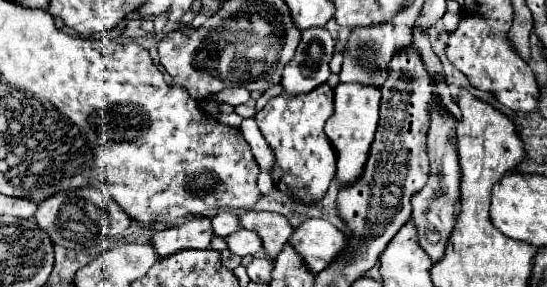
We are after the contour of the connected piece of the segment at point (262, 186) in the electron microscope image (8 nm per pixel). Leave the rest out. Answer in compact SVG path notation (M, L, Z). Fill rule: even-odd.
M262 171L260 175L258 175L258 189L260 189L260 193L262 195L268 195L268 193L272 193L276 187L274 187L274 181L272 181L272 175L270 173L266 173L266 171Z

